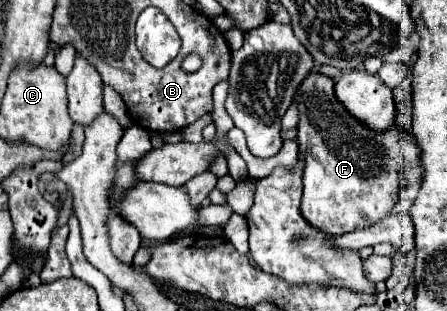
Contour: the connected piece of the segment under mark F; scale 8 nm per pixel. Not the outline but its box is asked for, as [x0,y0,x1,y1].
[296,70,422,236]

